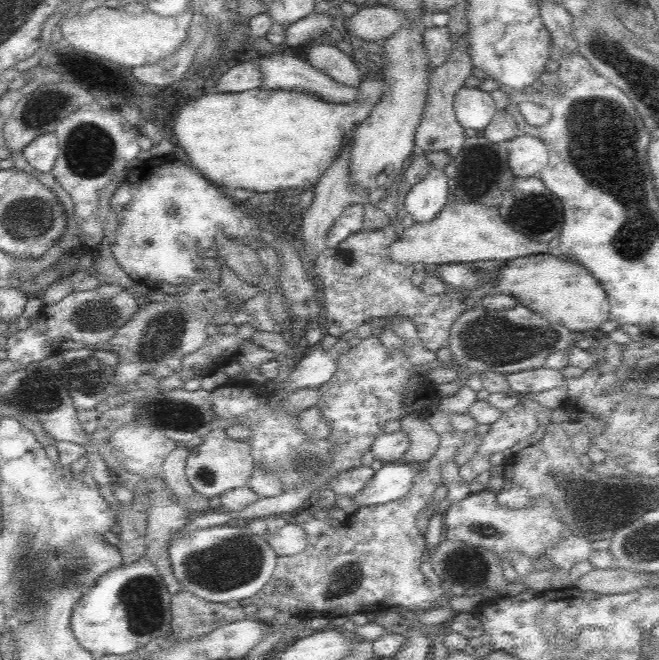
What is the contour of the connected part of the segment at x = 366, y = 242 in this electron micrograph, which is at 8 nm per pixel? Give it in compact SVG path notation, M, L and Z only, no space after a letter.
M401 204L397 205L392 216L393 222L382 230L360 230L360 232L348 236L335 248L325 247L317 255L310 270L311 276L322 283L324 290L324 316L326 318L322 327L326 334L339 337L346 332L356 330L359 326L368 322L370 318L391 319L396 315L408 316L417 326L418 337L420 337L423 347L436 352L439 348L449 344L452 323L465 312L464 308L466 306L464 306L462 300L456 300L450 294L432 296L422 293L422 290L418 286L414 286L411 281L415 272L413 266L405 266L390 259L390 245L399 240L401 231L406 231L415 223L412 215Z

